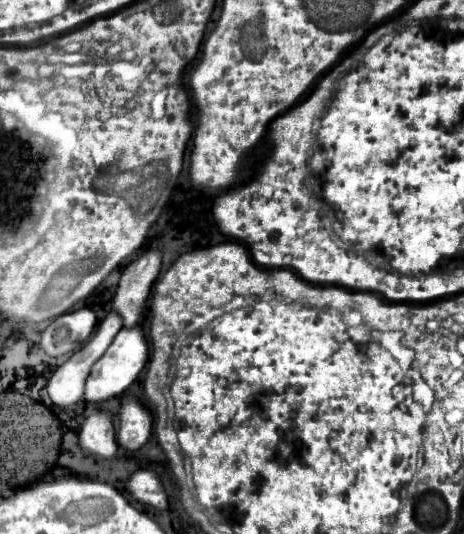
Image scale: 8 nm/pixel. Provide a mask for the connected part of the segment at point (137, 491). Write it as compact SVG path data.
M137 470L129 476L125 490L141 504L153 506L157 510L167 510L167 492L153 470Z

